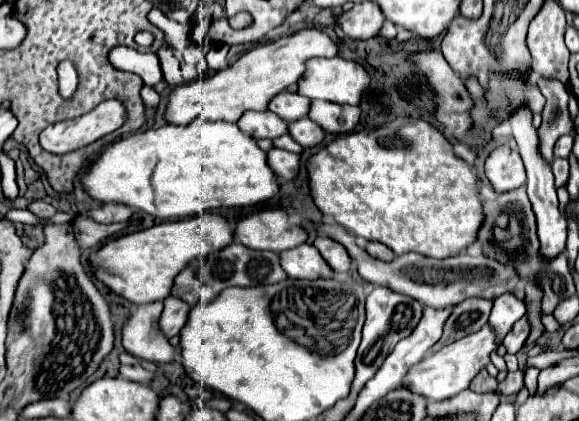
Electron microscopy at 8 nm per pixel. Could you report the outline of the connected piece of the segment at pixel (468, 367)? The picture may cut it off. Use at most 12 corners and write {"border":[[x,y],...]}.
{"border":[[485,324],[405,374],[401,388],[445,400],[491,360]]}

